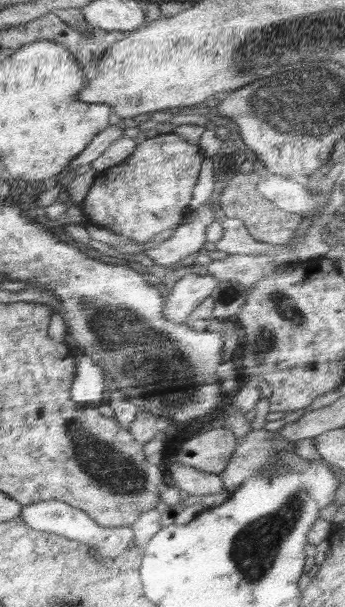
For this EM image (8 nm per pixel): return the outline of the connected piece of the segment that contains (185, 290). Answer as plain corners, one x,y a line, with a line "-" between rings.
206,273
188,274
173,285
170,295
166,297
166,303
162,307
164,318
173,323
184,323
188,314
202,300
211,295
213,289
220,280
216,276

